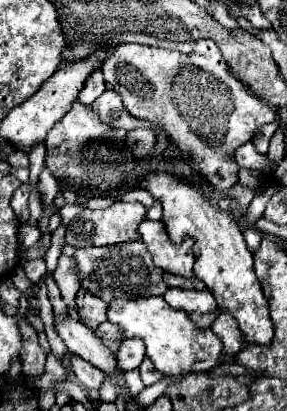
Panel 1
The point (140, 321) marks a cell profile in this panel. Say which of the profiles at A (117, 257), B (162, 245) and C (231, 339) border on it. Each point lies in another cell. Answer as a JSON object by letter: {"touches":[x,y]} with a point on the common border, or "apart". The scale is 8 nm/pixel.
{"A":{"touches":[134,298]},"B":"apart","C":{"touches":[220,341]}}

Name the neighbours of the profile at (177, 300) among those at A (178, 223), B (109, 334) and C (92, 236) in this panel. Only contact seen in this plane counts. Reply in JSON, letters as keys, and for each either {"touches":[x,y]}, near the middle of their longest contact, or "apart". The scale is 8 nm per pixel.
{"A":{"touches":[212,296]},"B":"apart","C":"apart"}

